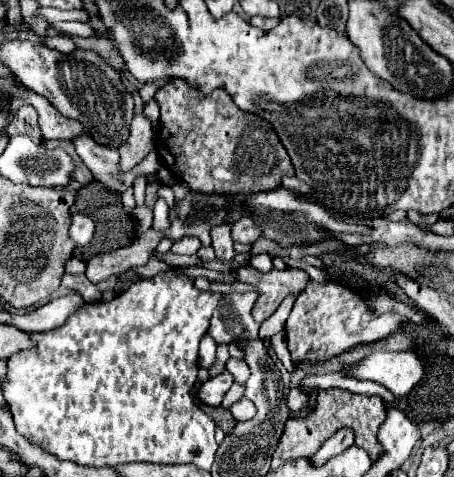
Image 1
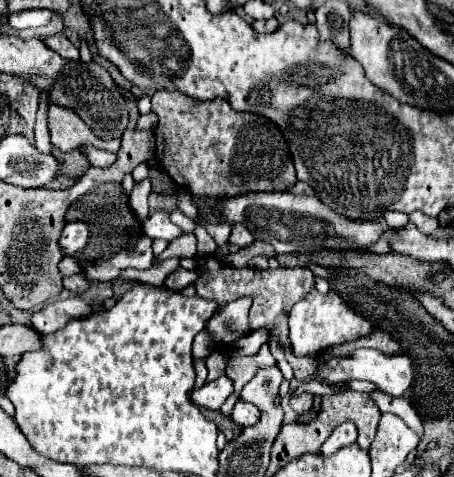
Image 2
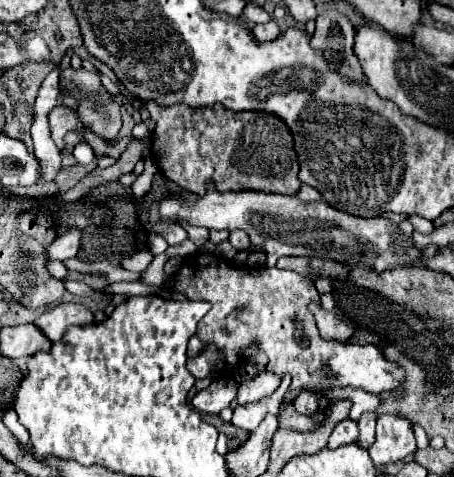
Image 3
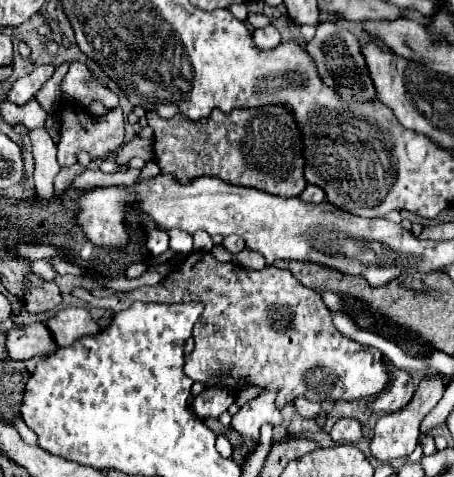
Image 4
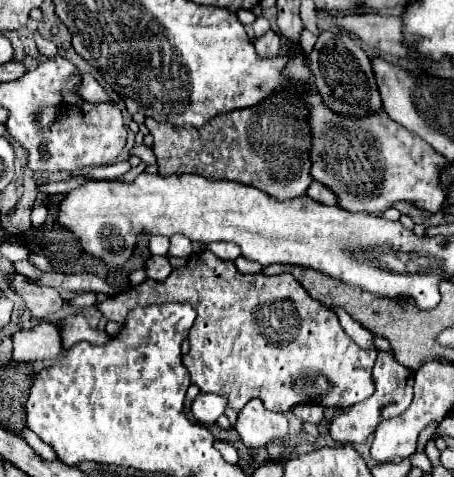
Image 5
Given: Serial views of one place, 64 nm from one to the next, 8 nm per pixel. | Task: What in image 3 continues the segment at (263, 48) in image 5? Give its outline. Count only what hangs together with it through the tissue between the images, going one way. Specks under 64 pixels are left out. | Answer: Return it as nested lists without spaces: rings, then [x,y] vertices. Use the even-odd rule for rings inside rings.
[[[270,20],[266,24],[256,24],[252,32],[256,34],[258,40],[274,40],[274,38],[280,36],[280,28],[278,28],[278,24],[274,20]]]

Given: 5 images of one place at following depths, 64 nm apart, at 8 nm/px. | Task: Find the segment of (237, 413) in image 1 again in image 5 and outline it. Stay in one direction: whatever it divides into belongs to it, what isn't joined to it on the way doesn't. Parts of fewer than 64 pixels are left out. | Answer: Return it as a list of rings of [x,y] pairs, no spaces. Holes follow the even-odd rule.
[[[250,400],[238,412],[234,428],[246,446],[268,446],[286,436],[288,420],[284,414],[268,410],[262,400]]]

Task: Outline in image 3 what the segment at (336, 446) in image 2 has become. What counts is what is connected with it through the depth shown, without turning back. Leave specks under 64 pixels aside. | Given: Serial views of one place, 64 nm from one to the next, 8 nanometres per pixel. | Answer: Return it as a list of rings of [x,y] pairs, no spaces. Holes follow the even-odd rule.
[[[344,420],[344,422],[340,422],[340,424],[332,430],[326,448],[334,450],[334,448],[344,446],[344,444],[354,444],[356,440],[358,440],[358,428],[356,428],[356,422]]]

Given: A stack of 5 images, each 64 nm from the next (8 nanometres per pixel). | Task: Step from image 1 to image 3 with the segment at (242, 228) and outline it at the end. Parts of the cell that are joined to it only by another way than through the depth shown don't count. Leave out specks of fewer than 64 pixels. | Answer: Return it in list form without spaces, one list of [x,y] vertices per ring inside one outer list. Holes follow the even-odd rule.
[[[232,232],[228,240],[230,240],[230,244],[232,244],[236,250],[246,250],[246,248],[250,248],[248,234],[244,234],[244,232]]]

